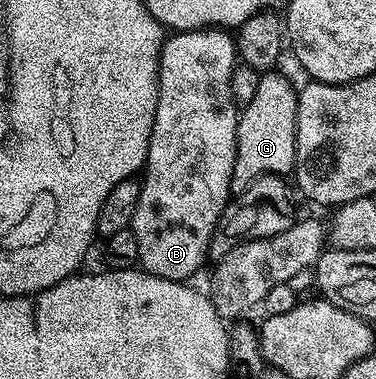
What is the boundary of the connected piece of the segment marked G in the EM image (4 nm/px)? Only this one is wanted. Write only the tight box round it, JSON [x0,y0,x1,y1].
[231,69,298,192]

